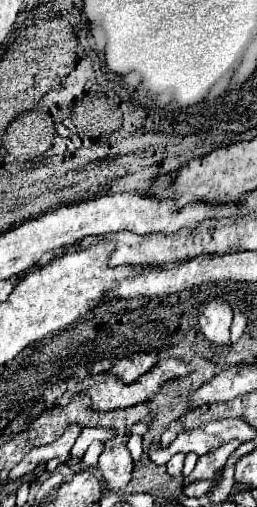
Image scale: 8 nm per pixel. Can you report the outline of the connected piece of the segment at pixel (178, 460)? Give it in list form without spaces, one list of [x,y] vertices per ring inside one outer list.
[[[176,453],[168,465],[166,465],[166,471],[172,475],[172,477],[180,477],[182,475],[182,465],[184,465],[184,455],[182,453]]]

